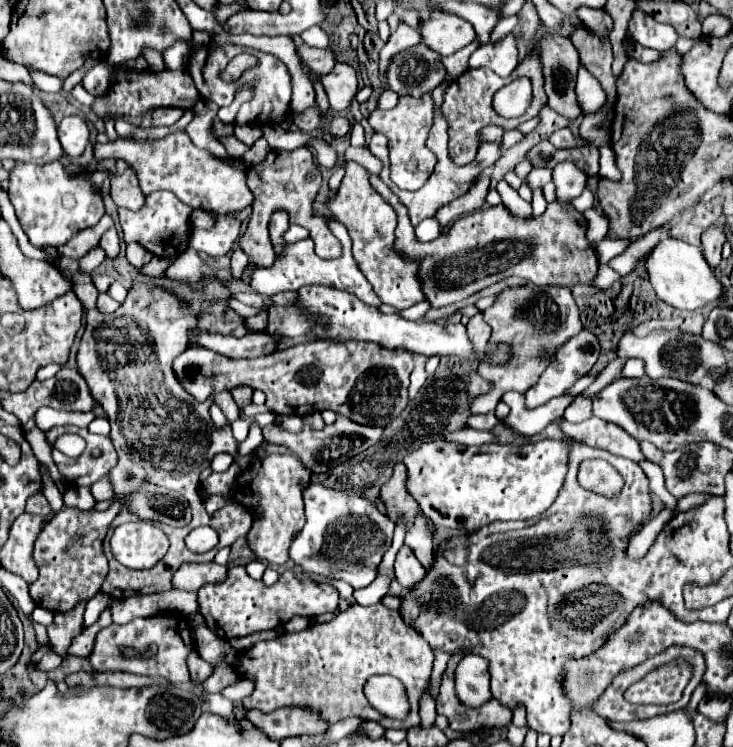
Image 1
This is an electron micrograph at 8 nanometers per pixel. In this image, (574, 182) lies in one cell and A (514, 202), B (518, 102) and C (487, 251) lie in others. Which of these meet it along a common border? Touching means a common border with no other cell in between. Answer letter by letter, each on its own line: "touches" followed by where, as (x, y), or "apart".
A: apart
B: apart
C: touches (562, 202)

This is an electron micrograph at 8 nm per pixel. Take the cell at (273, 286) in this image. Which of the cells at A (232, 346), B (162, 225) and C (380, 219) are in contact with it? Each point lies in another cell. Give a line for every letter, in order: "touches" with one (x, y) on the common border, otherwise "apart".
A: apart
B: apart
C: touches (355, 261)

